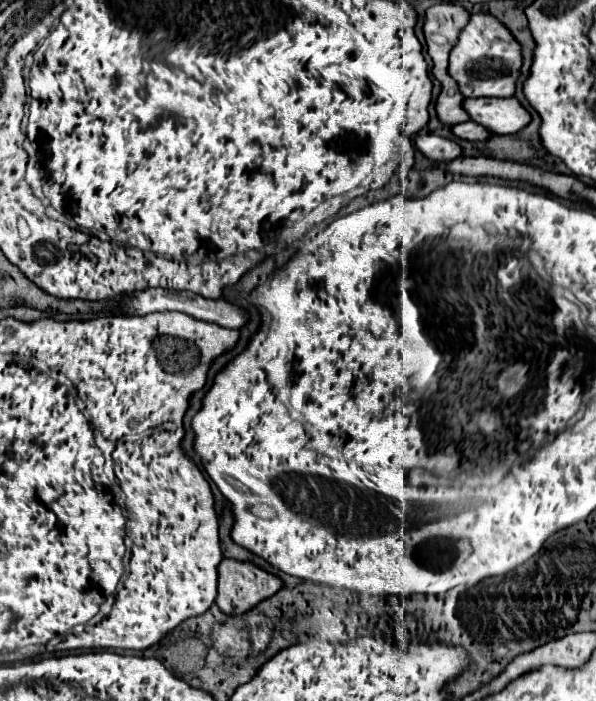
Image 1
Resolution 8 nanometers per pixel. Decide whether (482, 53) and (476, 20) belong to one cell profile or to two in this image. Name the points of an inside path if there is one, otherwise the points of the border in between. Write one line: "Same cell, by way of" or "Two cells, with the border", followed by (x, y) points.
Same cell, by way of (483, 50), (479, 38)

